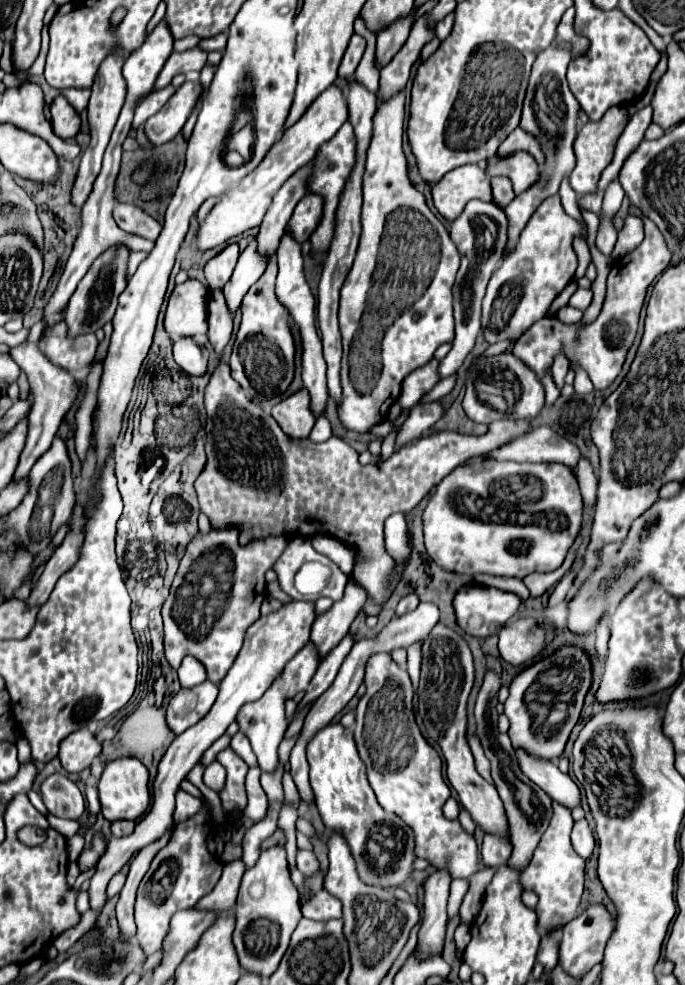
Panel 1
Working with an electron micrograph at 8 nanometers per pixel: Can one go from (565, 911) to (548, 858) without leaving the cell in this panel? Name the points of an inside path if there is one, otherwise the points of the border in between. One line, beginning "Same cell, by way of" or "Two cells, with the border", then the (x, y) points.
Same cell, by way of (570, 907)

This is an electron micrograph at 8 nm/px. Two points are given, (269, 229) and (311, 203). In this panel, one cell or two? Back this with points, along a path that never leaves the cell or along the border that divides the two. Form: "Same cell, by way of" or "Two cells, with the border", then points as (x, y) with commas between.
Two cells, with the border (287, 230), (287, 225), (289, 224), (292, 214), (294, 213), (295, 207), (307, 193)

